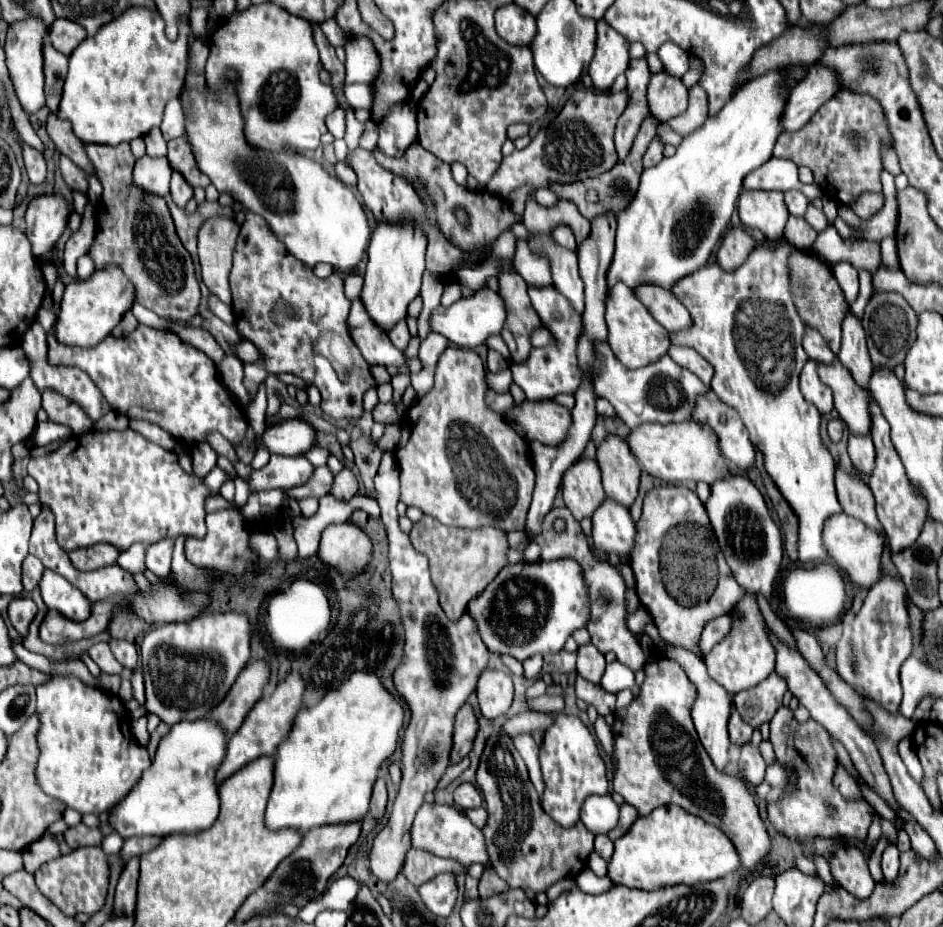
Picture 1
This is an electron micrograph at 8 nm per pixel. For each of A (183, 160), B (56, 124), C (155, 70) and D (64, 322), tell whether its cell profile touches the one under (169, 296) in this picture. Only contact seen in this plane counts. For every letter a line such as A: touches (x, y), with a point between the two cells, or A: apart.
A: apart
B: touches (89, 159)
C: touches (107, 144)
D: touches (124, 274)

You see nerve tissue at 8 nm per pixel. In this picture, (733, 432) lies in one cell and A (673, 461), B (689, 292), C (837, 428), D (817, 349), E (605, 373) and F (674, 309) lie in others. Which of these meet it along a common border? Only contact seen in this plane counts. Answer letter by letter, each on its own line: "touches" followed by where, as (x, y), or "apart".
A: touches (715, 435)
B: touches (737, 413)
C: apart
D: apart
E: touches (694, 401)
F: apart

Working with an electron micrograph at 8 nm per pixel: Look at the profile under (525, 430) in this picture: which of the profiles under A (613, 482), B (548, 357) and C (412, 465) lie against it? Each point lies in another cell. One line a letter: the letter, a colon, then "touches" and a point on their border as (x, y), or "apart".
A: apart
B: touches (539, 399)
C: touches (514, 429)

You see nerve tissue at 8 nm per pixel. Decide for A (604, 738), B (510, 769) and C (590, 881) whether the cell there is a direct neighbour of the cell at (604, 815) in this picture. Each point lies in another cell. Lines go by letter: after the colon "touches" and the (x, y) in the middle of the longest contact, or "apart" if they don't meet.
A: apart
B: touches (587, 827)
C: apart

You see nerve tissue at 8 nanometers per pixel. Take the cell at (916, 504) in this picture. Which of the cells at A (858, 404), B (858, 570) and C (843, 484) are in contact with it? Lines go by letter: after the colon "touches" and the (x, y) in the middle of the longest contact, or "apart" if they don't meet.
A: touches (870, 413)
B: touches (885, 536)
C: touches (875, 508)

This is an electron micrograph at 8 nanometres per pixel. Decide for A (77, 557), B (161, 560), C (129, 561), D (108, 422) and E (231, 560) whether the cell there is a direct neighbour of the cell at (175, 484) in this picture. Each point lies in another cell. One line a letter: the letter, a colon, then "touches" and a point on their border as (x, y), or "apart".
A: touches (97, 542)
B: touches (159, 540)
C: touches (133, 544)
D: touches (111, 429)
E: touches (206, 530)

